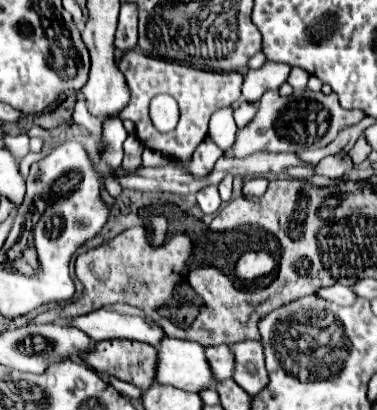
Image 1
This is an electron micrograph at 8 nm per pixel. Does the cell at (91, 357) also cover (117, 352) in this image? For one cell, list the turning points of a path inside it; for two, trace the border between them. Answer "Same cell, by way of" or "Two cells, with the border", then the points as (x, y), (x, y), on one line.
Same cell, by way of (104, 355)

